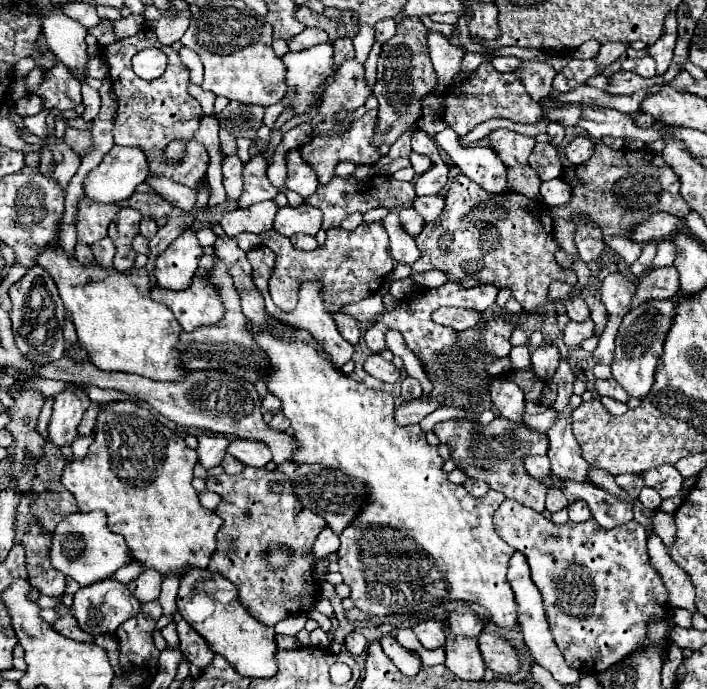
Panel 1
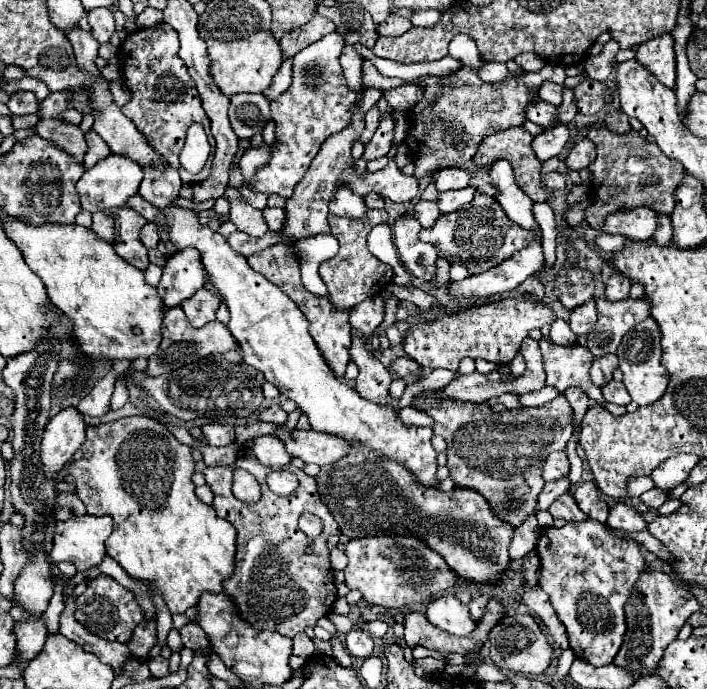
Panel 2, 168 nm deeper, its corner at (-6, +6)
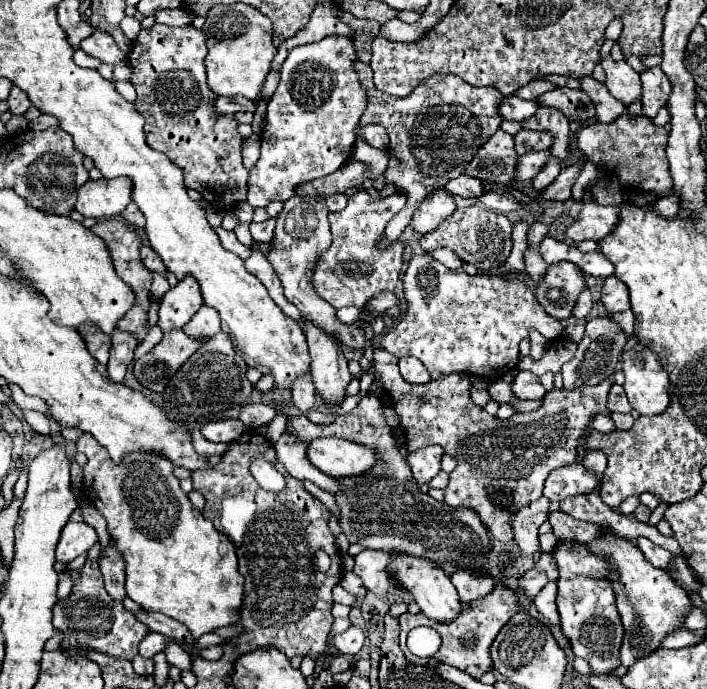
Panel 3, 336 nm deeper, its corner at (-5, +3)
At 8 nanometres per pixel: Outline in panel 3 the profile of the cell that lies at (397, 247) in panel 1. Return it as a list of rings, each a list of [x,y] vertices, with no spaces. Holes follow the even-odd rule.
[[[415,254],[409,260],[407,272],[403,276],[407,314],[403,320],[395,322],[381,338],[381,348],[395,354],[397,358],[415,356],[423,362],[427,372],[467,372],[487,380],[497,380],[511,372],[519,362],[519,342],[529,336],[531,330],[539,330],[545,338],[555,338],[563,332],[563,326],[557,318],[549,316],[537,302],[533,290],[519,280],[505,280],[501,276],[469,276],[465,270],[449,270],[431,254]]]

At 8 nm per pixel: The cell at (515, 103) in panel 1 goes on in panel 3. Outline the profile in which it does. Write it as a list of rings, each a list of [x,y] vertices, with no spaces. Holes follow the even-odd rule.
[[[357,60],[355,72],[367,92],[367,110],[361,116],[361,124],[365,126],[379,122],[387,128],[391,138],[387,184],[393,182],[407,198],[405,208],[393,216],[381,240],[377,242],[377,248],[383,252],[401,236],[421,202],[449,180],[461,176],[467,164],[473,160],[475,152],[499,130],[503,122],[503,116],[499,114],[503,96],[497,88],[491,86],[471,86],[461,76],[431,76],[429,80],[423,80],[409,96],[397,98],[375,88],[373,70],[369,64]]]

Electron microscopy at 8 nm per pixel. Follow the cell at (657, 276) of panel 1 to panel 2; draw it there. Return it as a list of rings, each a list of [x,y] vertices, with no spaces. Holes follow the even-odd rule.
[[[596,299],[598,321],[594,329],[588,333],[586,347],[590,349],[592,357],[604,357],[608,353],[616,353],[622,337],[634,329],[634,325],[642,323],[650,315],[650,303],[642,299],[624,299],[612,303],[608,299]]]

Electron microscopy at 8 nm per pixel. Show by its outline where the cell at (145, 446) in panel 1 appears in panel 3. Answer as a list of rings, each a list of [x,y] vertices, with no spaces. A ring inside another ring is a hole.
[[[83,432],[77,440],[77,450],[87,456],[87,464],[83,468],[83,494],[105,518],[113,546],[125,560],[127,596],[139,602],[145,610],[155,610],[179,620],[191,630],[193,638],[213,632],[219,626],[235,624],[237,608],[243,600],[243,576],[237,570],[235,546],[229,536],[217,532],[213,524],[205,520],[201,510],[189,504],[187,494],[173,476],[173,462],[157,452],[139,450],[125,454],[121,464],[115,464],[109,452],[105,452],[89,432]]]

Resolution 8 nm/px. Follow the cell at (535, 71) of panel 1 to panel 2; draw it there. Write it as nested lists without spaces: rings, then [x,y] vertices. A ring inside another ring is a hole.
[[[544,83],[538,91],[538,97],[550,105],[560,105],[562,103],[562,85],[556,85],[556,83]]]

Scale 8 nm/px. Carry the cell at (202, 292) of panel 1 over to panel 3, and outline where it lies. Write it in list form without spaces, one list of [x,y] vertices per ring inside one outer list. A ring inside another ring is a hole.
[[[205,304],[197,310],[197,314],[183,326],[183,330],[189,336],[215,336],[221,328],[219,328],[219,316],[217,310],[207,308]]]

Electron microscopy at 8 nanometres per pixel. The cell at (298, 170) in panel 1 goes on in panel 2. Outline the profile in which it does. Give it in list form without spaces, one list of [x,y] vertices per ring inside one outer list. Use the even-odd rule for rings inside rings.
[[[330,33],[292,57],[292,85],[278,99],[270,101],[270,113],[276,121],[276,141],[270,147],[270,161],[254,175],[254,185],[250,187],[254,193],[278,193],[290,197],[322,143],[350,125],[350,111],[354,101],[358,101],[358,93],[346,85],[342,75],[338,57],[344,45],[340,33]]]

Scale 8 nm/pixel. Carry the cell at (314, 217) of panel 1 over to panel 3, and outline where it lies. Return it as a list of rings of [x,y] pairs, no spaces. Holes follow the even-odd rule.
[[[269,218],[265,222],[251,222],[251,236],[257,242],[269,242],[273,236],[273,228],[275,228],[275,218]]]

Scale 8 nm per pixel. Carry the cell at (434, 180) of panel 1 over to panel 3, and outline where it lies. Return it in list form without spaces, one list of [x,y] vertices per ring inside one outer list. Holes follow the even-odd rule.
[[[461,174],[459,178],[451,180],[447,186],[445,186],[447,192],[453,192],[461,198],[471,198],[471,196],[477,196],[481,194],[485,188],[483,188],[483,182],[477,182],[475,178],[469,178],[467,174]]]

